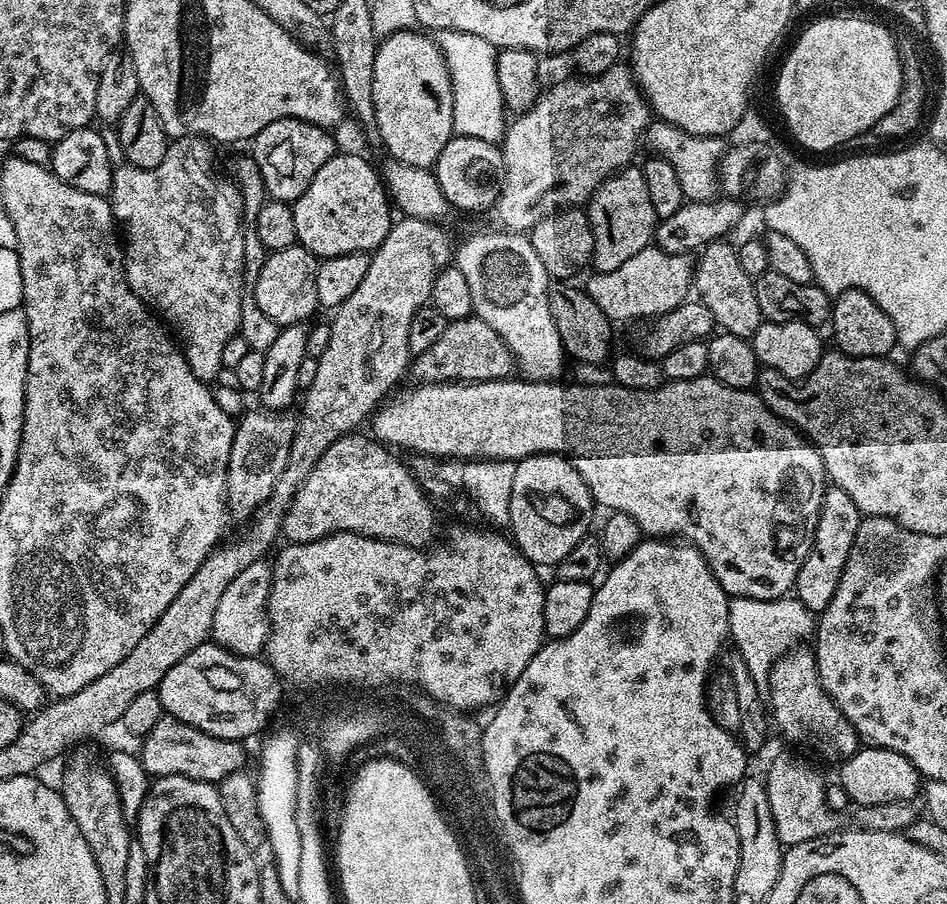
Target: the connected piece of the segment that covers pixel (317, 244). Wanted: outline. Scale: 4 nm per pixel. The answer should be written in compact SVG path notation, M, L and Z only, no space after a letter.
M337 154L314 174L310 186L292 204L294 210L294 226L298 226L297 241L317 258L341 256L351 252L371 253L386 238L394 223L393 205L390 203L388 189L379 171L376 172L360 156L343 156Z

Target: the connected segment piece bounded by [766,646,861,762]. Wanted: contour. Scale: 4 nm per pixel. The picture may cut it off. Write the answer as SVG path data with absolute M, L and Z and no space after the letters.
M808 646L793 648L772 667L766 685L771 719L790 743L801 744L802 747L817 752L824 760L846 761L861 747L860 737L856 735L854 726L850 726L842 710L838 710L830 694L826 694L816 669L815 651L811 647L804 647Z

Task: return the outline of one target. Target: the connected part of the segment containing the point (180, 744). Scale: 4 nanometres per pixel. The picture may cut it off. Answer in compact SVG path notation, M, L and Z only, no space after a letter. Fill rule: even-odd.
M167 714L160 717L154 730L150 730L147 736L143 737L141 744L144 745L138 749L138 755L152 778L188 776L191 780L219 782L245 767L245 745L241 741L211 736Z

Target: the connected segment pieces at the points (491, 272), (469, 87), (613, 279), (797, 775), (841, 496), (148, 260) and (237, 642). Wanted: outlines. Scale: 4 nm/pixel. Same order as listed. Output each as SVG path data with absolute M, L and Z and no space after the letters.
M495 230L496 232L476 232L454 248L454 267L462 270L466 283L470 286L472 311L486 322L486 326L494 329L494 334L506 342L519 375L525 380L542 380L552 382L564 368L566 353L564 343L554 326L553 315L550 314L550 277L546 266L542 266L538 253L535 252L531 239L522 232Z
M453 28L441 31L438 43L448 67L454 94L453 133L457 136L482 138L491 144L503 141L506 109L502 90L498 86L496 69L498 49L490 42L486 42L486 38L478 38L478 34L459 32Z
M649 246L634 254L634 258L626 258L626 262L618 266L618 270L592 274L588 284L586 283L586 291L598 304L598 310L602 310L609 321L617 322L616 320L640 320L643 316L657 318L673 311L689 299L693 284L694 264L687 255L675 256L658 247Z
M776 756L772 760L772 765L768 768L766 775L766 787L770 798L770 814L774 814L774 830L778 830L778 838L781 845L791 846L810 842L814 838L829 836L831 832L841 831L841 813L830 810L826 806L826 794L824 793L825 777L820 777L820 772L812 764L807 764L800 756Z
M835 486L825 487L812 549L806 562L802 562L794 585L795 599L800 600L802 606L806 606L809 612L819 614L826 610L826 606L830 606L830 598L834 598L838 590L838 582L850 558L850 550L854 546L854 538L858 534L861 519L862 514L858 506L854 506L846 490Z
M195 134L190 136L177 136L169 143L168 149L166 150L166 158L162 158L162 162L158 162L158 166L154 166L153 168L135 168L133 164L125 163L123 165L124 168L117 167L112 174L112 191L110 193L112 214L122 225L122 232L126 237L126 243L123 245L124 273L128 279L130 290L134 290L134 294L137 298L141 300L142 303L148 305L153 313L163 317L169 325L176 324L177 333L175 332L175 335L178 337L178 344L183 351L186 362L190 366L190 370L193 374L197 376L199 380L205 382L212 382L212 379L214 379L219 372L222 372L224 368L222 350L226 350L226 342L230 342L230 338L239 333L244 276L244 199L240 197L240 189L236 187L231 179L225 178L225 180L223 180L220 176L208 176L212 172L211 147L213 148L213 145L203 136L197 136Z
M267 559L254 562L226 586L218 610L214 610L211 639L239 656L260 656L268 642L268 599L272 585L272 565Z

